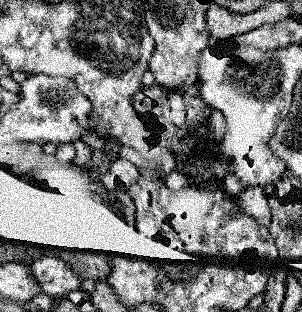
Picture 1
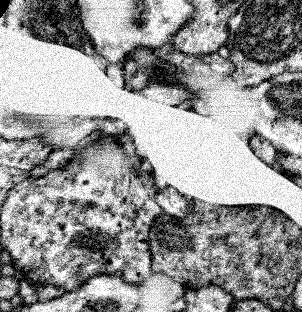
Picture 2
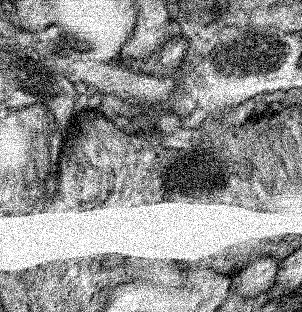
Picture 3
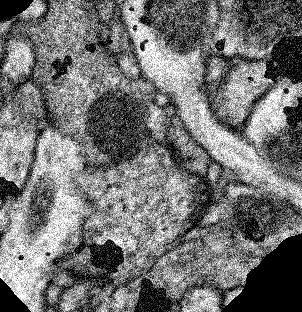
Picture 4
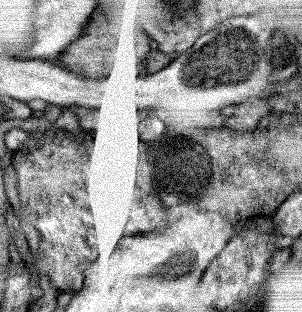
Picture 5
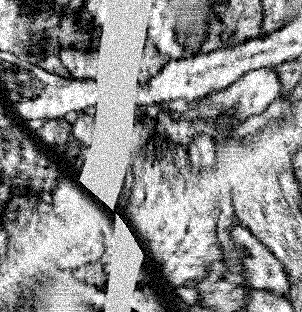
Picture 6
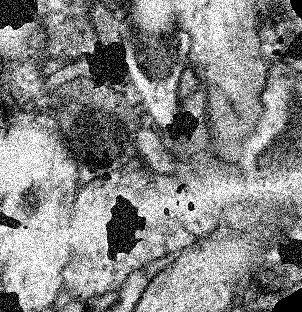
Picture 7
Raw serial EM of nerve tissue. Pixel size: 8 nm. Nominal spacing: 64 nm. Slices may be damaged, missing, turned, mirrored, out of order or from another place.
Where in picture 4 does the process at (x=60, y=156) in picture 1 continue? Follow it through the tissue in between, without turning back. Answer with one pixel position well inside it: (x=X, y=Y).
(x=127, y=67)

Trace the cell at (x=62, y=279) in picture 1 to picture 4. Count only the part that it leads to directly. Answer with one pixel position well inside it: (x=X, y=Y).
(x=31, y=99)

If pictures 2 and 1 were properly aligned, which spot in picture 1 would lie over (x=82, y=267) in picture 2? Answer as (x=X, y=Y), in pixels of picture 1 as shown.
(x=182, y=295)

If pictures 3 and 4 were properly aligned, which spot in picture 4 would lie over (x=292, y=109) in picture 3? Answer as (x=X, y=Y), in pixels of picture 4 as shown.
(x=92, y=17)

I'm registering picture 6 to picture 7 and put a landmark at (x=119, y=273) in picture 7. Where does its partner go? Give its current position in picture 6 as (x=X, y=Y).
(x=210, y=235)

